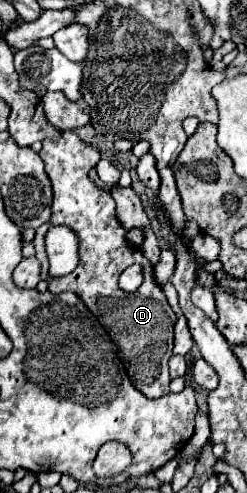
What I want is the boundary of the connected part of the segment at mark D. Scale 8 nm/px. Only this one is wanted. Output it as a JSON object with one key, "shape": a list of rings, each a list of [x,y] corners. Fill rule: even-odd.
{"shape":[[[62,131],[60,139],[44,139],[40,157],[46,165],[46,173],[52,181],[54,203],[52,203],[52,221],[36,229],[34,247],[36,259],[42,265],[42,279],[48,281],[50,293],[74,291],[86,307],[98,317],[98,321],[106,327],[110,339],[118,345],[118,351],[126,363],[126,373],[134,387],[142,391],[148,399],[158,399],[170,393],[170,375],[168,375],[168,359],[172,357],[172,339],[174,339],[174,323],[176,315],[166,301],[162,287],[154,279],[154,271],[150,261],[142,255],[140,249],[130,249],[126,243],[126,229],[118,223],[114,211],[114,199],[110,189],[96,187],[88,179],[88,171],[94,169],[100,161],[100,153],[86,145],[74,131]],[[52,225],[70,227],[80,243],[78,243],[78,267],[62,277],[50,277],[48,263],[44,263],[44,237]],[[132,263],[142,265],[144,281],[136,293],[124,293],[118,287],[120,273]]]}

